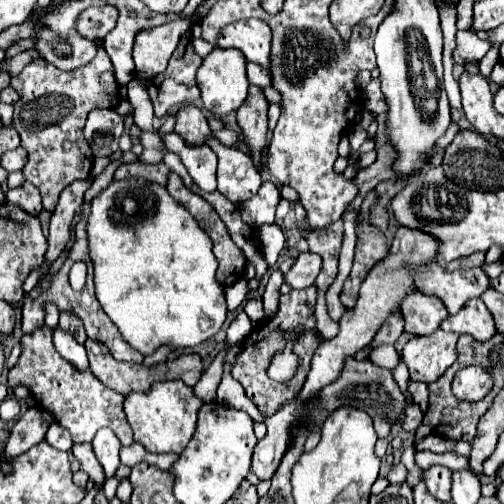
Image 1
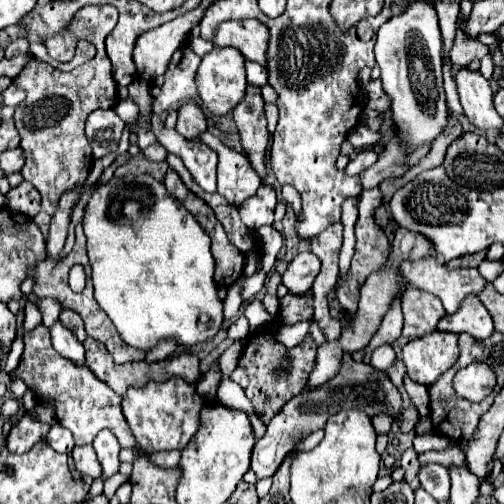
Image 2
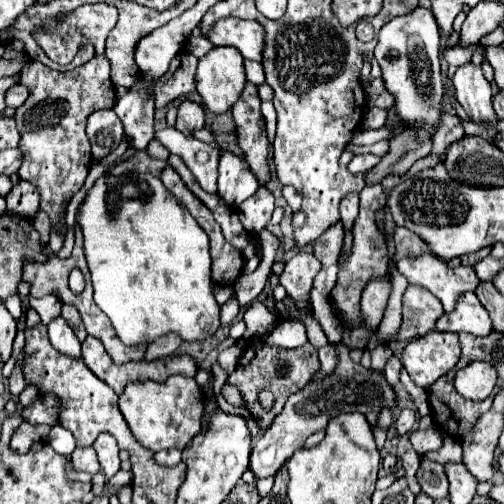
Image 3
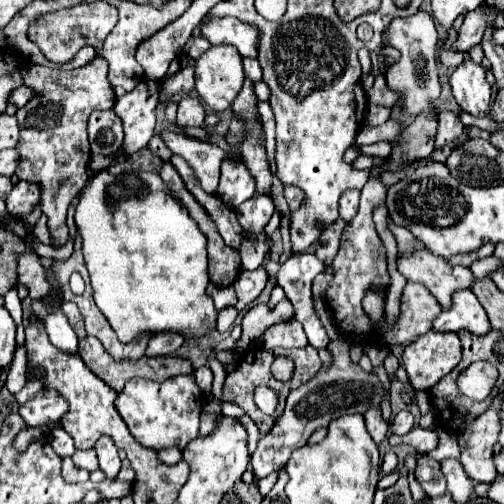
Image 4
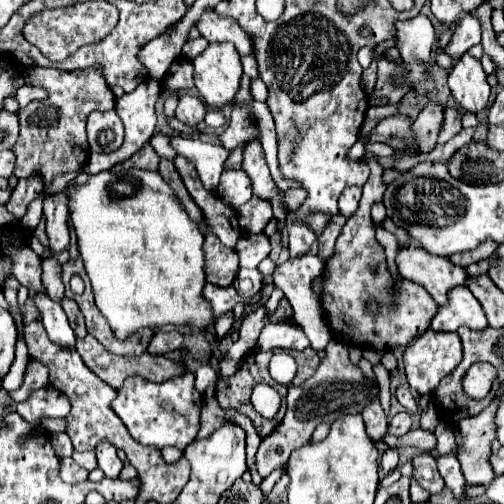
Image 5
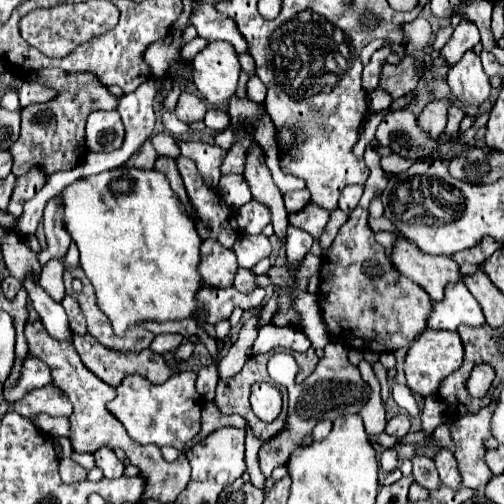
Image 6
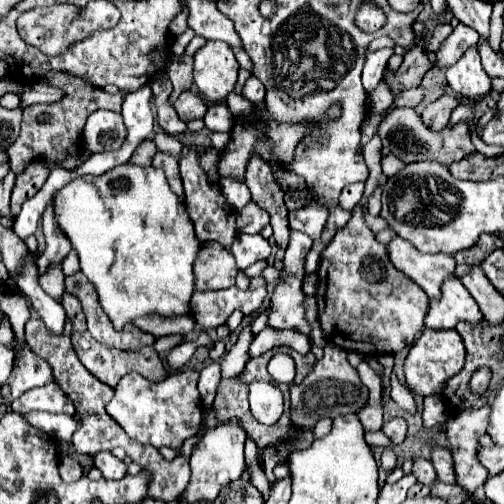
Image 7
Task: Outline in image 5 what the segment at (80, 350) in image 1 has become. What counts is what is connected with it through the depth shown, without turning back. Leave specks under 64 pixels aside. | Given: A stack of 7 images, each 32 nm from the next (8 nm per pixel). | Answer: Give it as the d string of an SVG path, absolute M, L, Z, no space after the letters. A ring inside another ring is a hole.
M38 294L34 298L36 306L40 308L40 314L42 314L42 324L48 332L48 338L58 344L60 348L68 348L68 350L74 350L76 346L76 334L74 330L70 328L68 324L68 318L62 310L62 306L54 300L48 298L48 294Z

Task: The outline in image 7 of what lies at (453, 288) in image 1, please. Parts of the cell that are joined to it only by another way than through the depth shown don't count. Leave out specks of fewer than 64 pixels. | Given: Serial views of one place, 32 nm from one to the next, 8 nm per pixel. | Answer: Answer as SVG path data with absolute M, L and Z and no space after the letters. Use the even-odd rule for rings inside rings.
M396 236L388 244L388 254L392 264L404 272L412 282L416 282L432 300L440 296L440 284L446 278L456 278L456 262L448 254L422 254L408 240Z

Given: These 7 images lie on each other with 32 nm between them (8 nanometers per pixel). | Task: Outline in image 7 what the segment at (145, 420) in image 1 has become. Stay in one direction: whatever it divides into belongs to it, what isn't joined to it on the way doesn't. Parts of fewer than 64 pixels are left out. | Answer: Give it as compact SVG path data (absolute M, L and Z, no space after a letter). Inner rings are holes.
M184 370L170 374L164 382L150 382L144 376L130 372L114 388L114 398L106 404L106 412L126 430L126 434L142 444L156 448L170 446L180 450L184 440L196 436L202 420L202 400L196 388L198 372Z

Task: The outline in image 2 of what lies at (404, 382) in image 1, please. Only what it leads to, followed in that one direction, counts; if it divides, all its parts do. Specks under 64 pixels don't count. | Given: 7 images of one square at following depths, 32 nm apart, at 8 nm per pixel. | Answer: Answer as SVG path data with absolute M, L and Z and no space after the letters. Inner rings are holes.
M396 359L396 362L386 370L388 377L392 380L392 383L397 387L403 387L403 378L406 373L406 367L403 361Z

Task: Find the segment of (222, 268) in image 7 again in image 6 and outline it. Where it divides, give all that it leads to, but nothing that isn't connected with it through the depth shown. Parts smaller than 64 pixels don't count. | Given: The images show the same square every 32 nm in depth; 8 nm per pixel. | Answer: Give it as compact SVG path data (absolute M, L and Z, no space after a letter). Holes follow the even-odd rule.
M212 238L204 240L200 250L202 250L200 274L202 274L204 286L214 286L214 288L232 286L238 270L236 254Z

